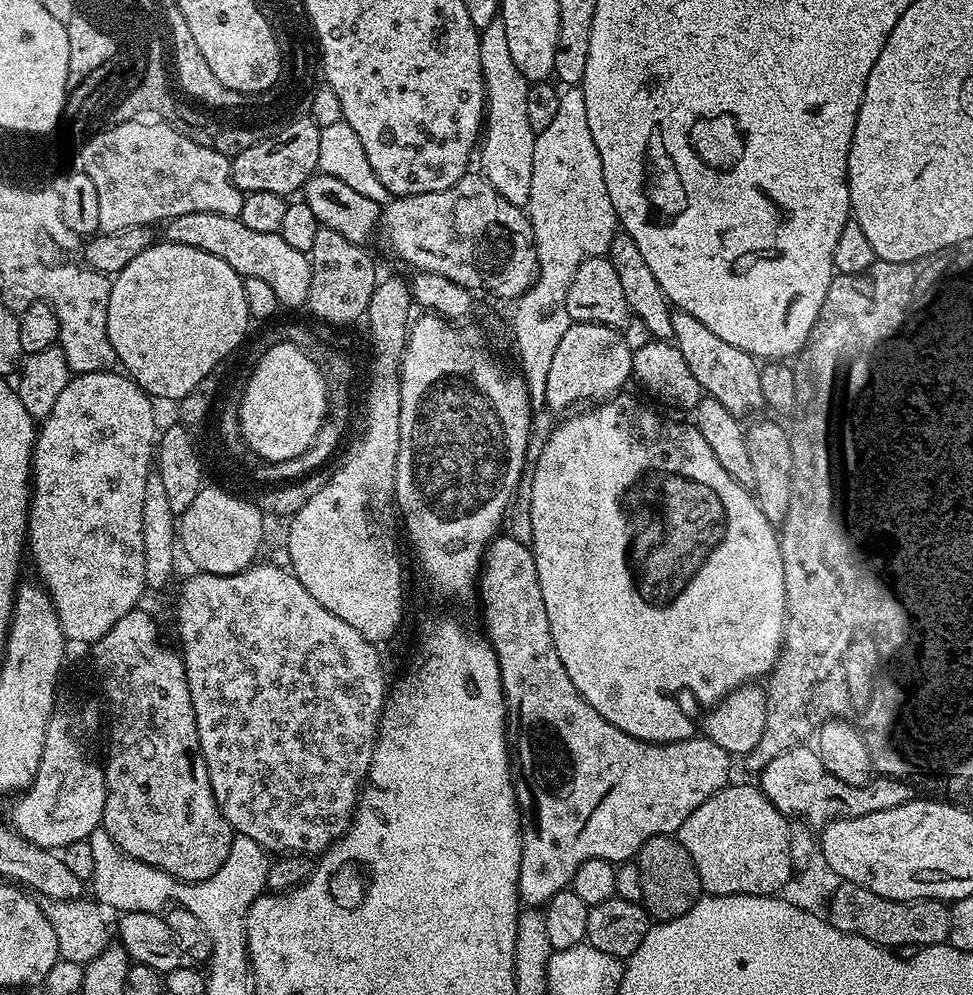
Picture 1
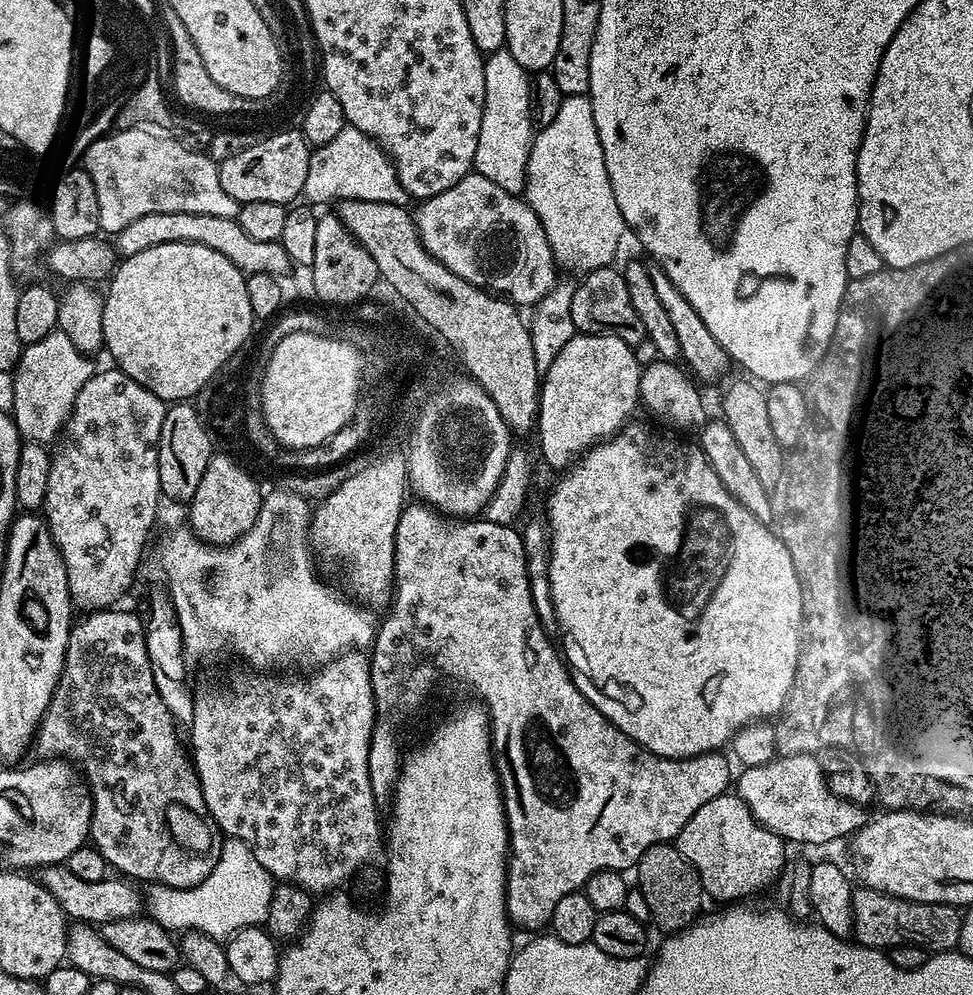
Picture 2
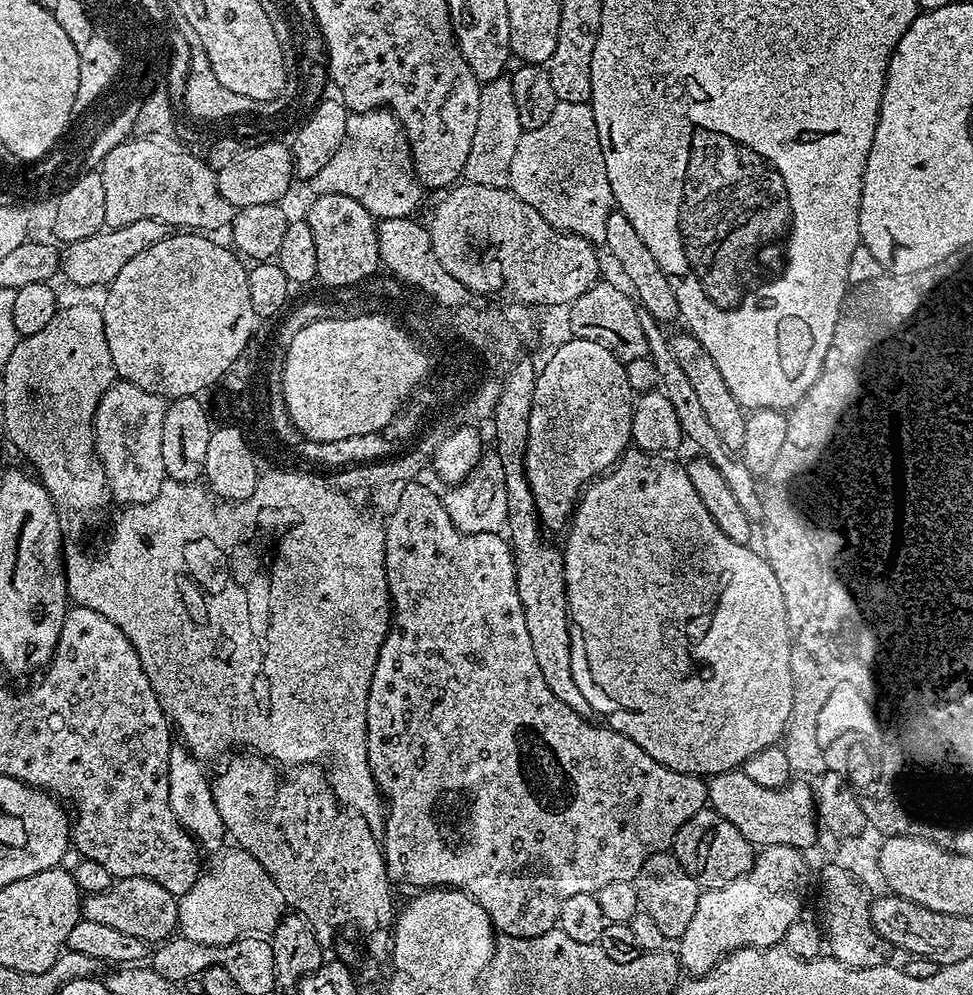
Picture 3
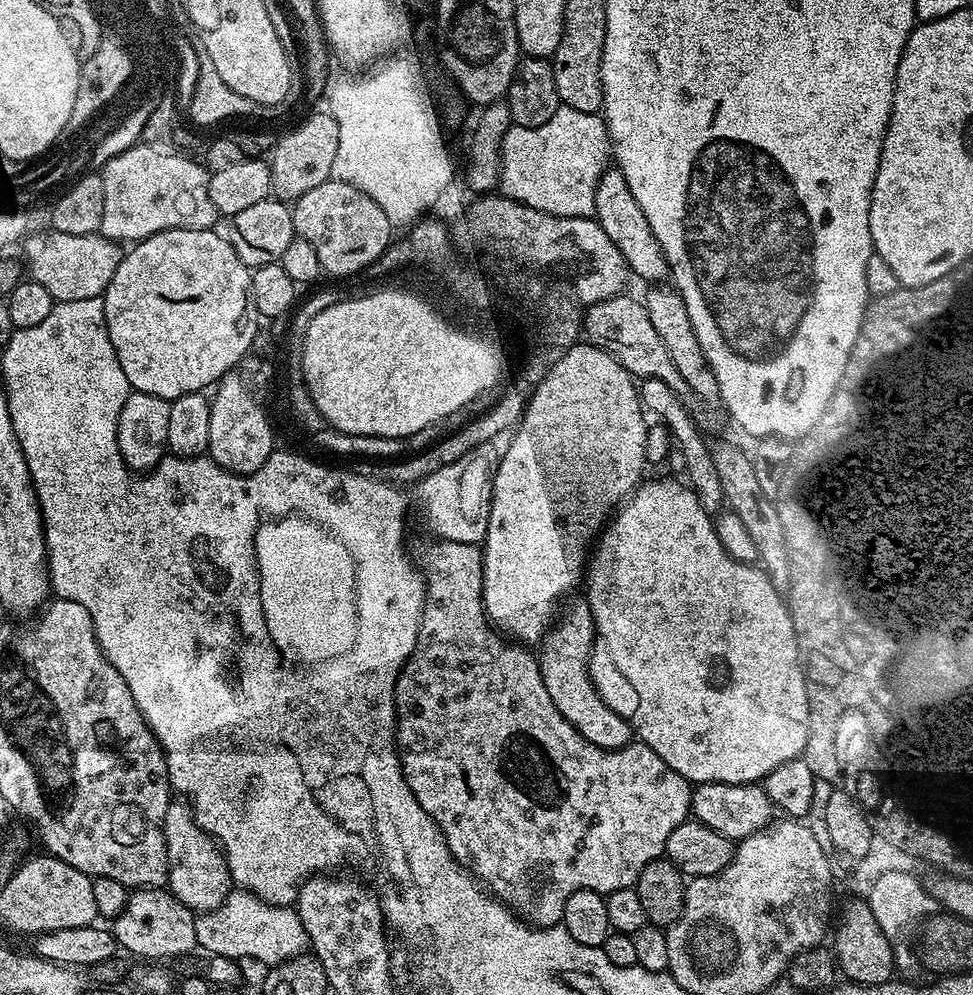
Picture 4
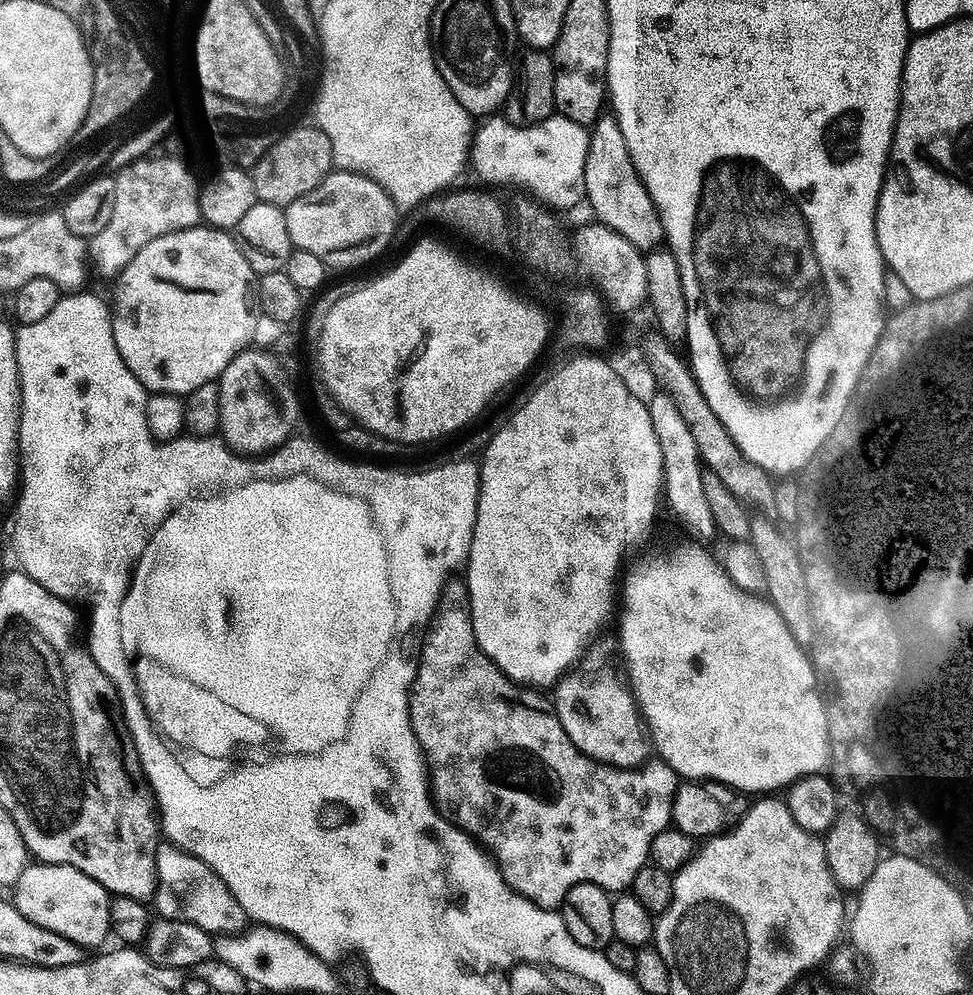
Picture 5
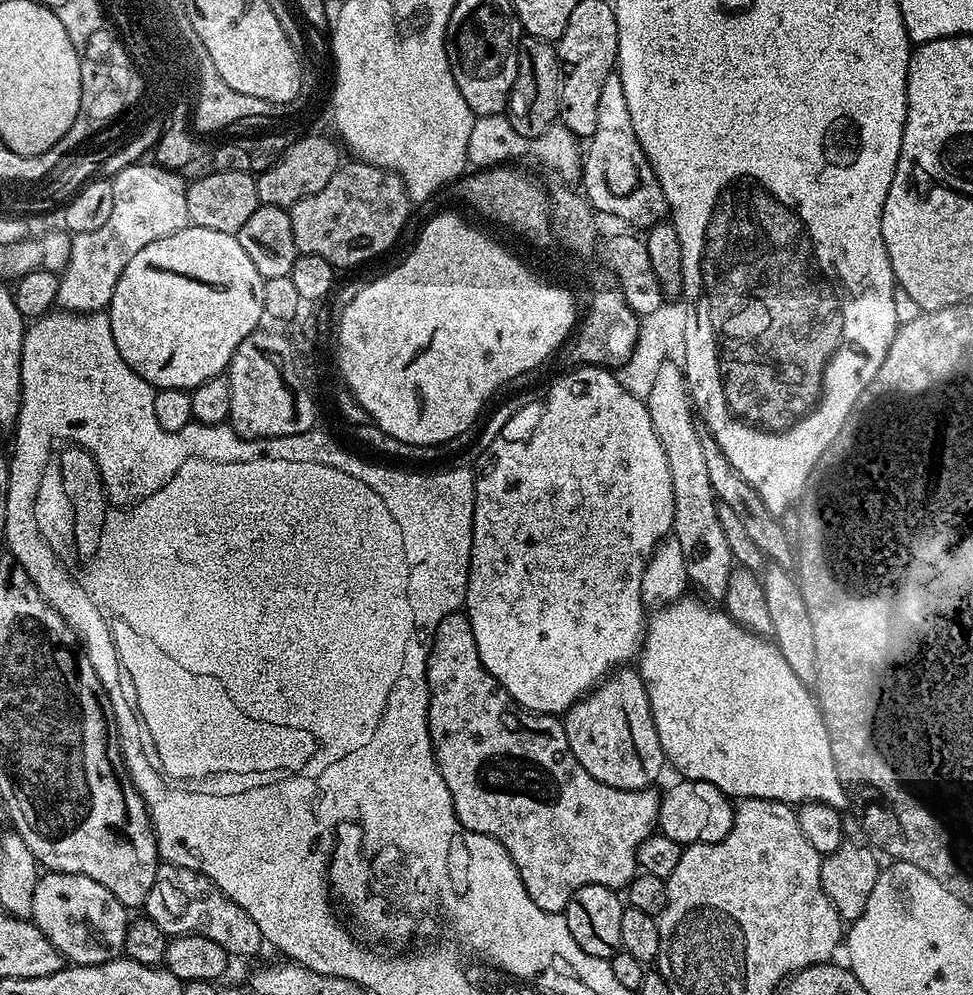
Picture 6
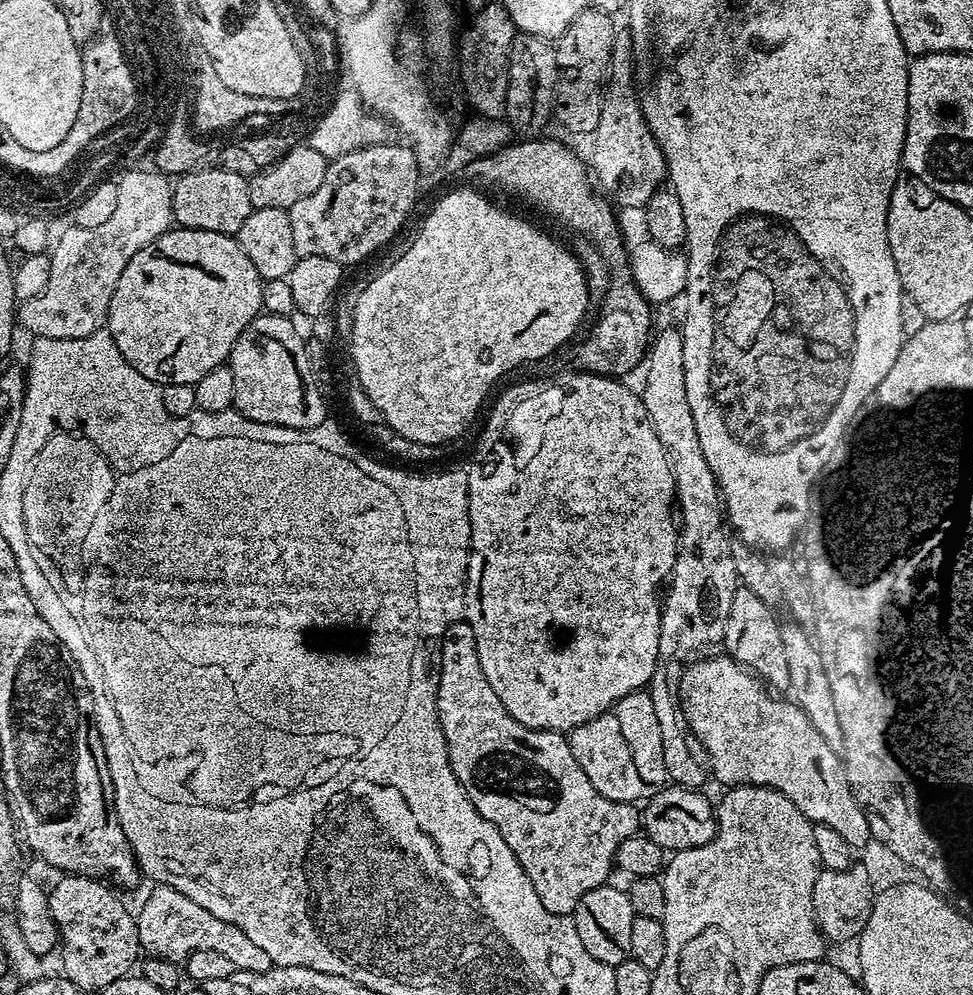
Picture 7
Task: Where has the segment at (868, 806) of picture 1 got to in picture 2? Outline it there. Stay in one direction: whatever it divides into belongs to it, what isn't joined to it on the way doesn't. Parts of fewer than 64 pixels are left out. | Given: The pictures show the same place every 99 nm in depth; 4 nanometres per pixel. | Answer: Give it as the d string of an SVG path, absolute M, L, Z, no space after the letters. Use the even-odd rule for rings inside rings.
M806 753L794 754L793 756L779 756L776 759L759 764L753 768L744 768L741 776L734 780L735 795L754 814L754 818L762 826L766 826L774 834L778 834L781 840L796 844L828 844L831 840L851 838L860 829L868 825L870 819L869 809L863 804L855 804L849 800L838 798L828 788L828 777L822 767L821 761L815 755Z

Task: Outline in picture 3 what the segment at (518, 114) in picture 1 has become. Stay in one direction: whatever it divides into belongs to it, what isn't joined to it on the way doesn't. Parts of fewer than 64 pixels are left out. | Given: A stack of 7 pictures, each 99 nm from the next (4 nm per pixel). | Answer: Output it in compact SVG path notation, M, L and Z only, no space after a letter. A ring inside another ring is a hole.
M503 76L485 81L480 89L477 129L474 130L473 145L470 146L469 157L466 158L464 167L465 181L474 185L508 188L510 163L522 132L511 79Z

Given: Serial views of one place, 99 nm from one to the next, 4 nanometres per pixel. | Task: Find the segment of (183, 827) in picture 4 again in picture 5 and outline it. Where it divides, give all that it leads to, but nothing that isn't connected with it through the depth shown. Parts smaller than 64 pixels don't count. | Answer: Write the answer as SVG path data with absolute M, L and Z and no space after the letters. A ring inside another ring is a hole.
M160 842L156 846L155 904L163 919L190 922L209 934L239 933L246 926L244 911L230 886L226 886L206 862L174 843Z

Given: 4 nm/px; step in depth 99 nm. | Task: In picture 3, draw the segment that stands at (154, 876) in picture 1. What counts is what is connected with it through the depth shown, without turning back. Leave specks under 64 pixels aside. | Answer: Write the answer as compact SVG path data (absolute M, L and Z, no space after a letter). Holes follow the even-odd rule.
M241 848L233 849L227 849L221 855L221 858L223 858L216 871L210 874L208 872L201 873L194 886L177 899L179 906L177 927L182 936L191 938L194 942L203 942L206 945L222 947L242 935L271 933L276 928L277 922L284 915L286 905L277 883L270 877L270 874L266 873L265 868L252 854ZM252 896L256 896L256 900L260 900L260 904L256 904L256 908L260 908L260 912L256 912L256 920L244 920L244 916L240 916L240 912L236 912L236 908L240 908L240 904L252 904ZM216 924L220 924L220 928L224 928L224 924L236 924L236 928L228 928L228 936L224 936L224 932L216 932Z

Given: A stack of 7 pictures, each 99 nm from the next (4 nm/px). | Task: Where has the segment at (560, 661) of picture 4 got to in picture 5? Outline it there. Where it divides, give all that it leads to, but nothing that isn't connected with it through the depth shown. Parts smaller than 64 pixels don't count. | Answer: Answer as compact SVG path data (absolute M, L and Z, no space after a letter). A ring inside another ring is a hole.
M600 644L594 648L585 651L579 663L556 680L551 689L551 707L558 722L562 722L562 730L566 730L566 738L582 754L612 768L616 768L616 762L622 762L622 768L638 768L649 759L650 737L636 706L636 697L623 683L616 684L616 672L612 669L613 645L611 648Z

